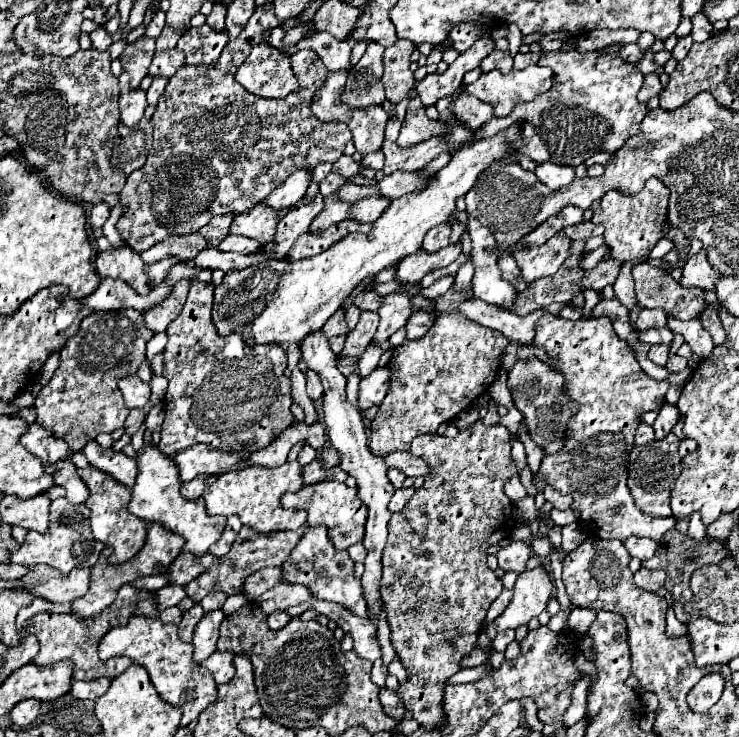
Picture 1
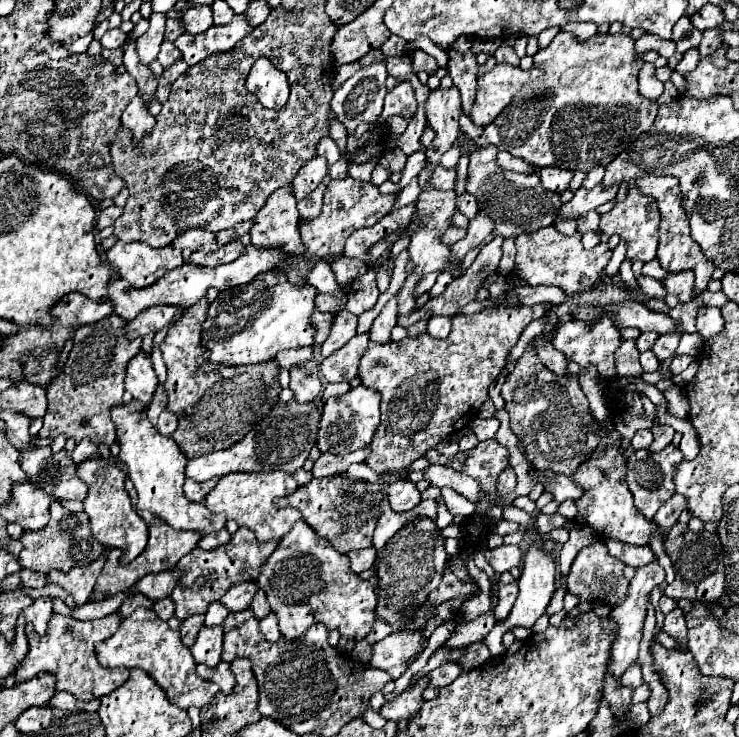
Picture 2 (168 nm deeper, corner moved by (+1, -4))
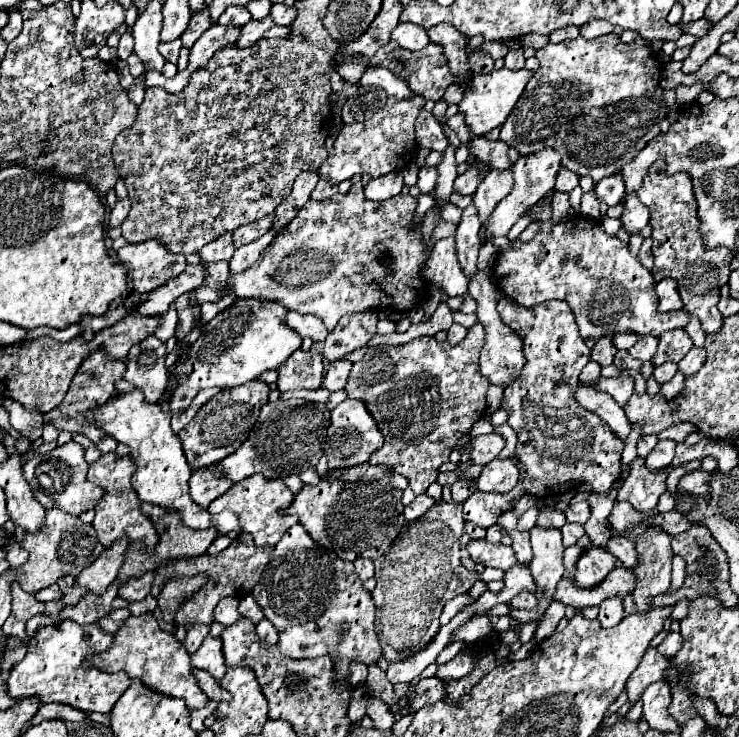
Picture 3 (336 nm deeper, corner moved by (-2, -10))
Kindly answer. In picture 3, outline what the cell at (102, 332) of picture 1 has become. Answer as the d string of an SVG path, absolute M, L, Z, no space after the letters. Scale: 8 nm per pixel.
M102 349L92 351L90 355L86 355L86 359L78 367L78 371L76 371L76 375L74 375L74 379L70 383L70 389L68 389L64 401L56 409L44 413L44 433L42 433L44 443L56 441L62 431L80 433L80 435L88 437L94 443L98 443L102 437L106 437L104 429L100 429L98 425L94 427L94 423L88 421L88 413L102 407L104 403L108 403L108 399L116 397L116 393L118 393L116 381L124 377L124 371L126 371L126 361L108 359L108 355Z

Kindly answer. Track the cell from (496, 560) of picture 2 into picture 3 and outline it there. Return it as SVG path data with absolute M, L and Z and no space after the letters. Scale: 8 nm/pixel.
M484 539L470 541L468 553L474 563L482 563L484 567L494 567L494 569L502 569L502 571L508 571L510 567L514 567L518 563L512 547L506 547L502 543L492 545Z

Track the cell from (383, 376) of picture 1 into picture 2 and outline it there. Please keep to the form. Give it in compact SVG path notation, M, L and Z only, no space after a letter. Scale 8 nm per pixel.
M359 385L341 397L327 399L319 423L319 439L317 439L319 451L329 453L333 449L341 449L343 453L353 453L357 449L367 447L373 439L375 429L379 427L379 401L381 395L373 389L367 389L365 385Z

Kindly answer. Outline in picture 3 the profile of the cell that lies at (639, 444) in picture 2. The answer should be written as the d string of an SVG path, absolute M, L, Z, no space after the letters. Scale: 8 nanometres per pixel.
M642 435L638 439L638 455L646 457L654 449L656 443L658 443L658 435Z

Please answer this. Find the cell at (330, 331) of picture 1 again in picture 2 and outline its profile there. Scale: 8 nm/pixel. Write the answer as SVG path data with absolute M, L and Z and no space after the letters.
M313 311L313 315L311 315L311 323L315 323L315 325L317 325L314 344L320 347L321 343L327 339L329 331L331 331L333 315L329 315L329 313L321 313L321 311Z

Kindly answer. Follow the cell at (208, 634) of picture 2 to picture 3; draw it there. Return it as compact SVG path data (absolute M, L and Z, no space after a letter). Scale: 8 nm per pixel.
M208 635L204 643L200 645L200 651L192 655L192 667L196 669L206 669L210 671L216 679L222 679L226 673L226 663L224 663L224 653L222 653L222 643L218 637Z

